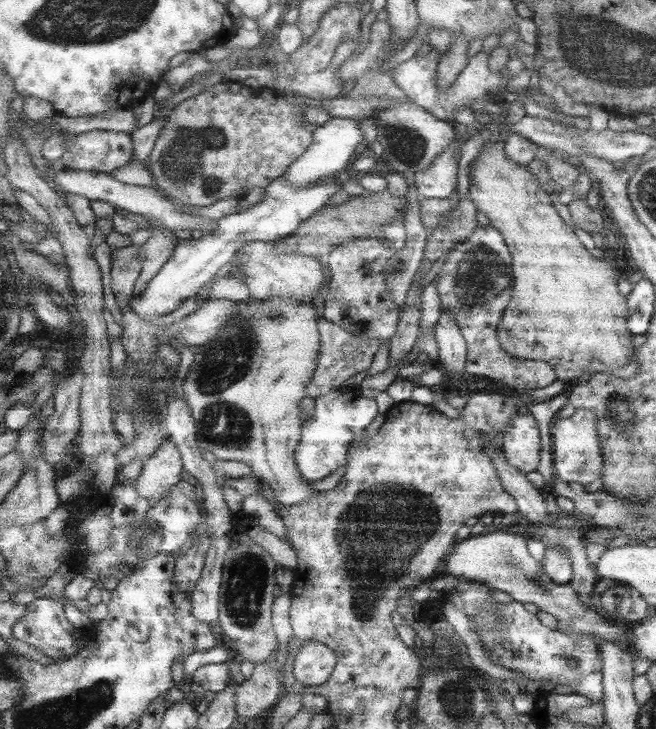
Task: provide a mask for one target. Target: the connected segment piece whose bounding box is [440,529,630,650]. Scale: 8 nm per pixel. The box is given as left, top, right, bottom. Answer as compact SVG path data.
M504 529L464 539L455 544L453 550L449 552L440 574L450 574L466 582L481 583L491 590L502 590L510 594L512 600L516 602L536 604L542 612L552 614L557 620L557 627L573 639L593 637L597 640L612 640L630 650L629 632L623 631L590 606L583 606L583 600L580 600L579 594L576 594L572 585L556 584L544 574L541 562L528 552L524 535L519 536Z

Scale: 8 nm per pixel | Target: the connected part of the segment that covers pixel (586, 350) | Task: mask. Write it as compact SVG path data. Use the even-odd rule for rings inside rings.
M496 132L489 140L486 140L471 164L472 168L469 174L470 184L468 192L477 211L482 212L482 214L490 220L490 227L500 232L511 255L512 278L514 278L514 283L512 283L512 290L507 294L507 297L510 298L510 302L501 316L500 324L498 324L496 332L496 338L498 338L502 350L508 352L508 354L514 356L514 358L539 360L551 364L557 374L557 379L562 381L579 378L584 372L589 372L591 375L596 372L603 372L613 374L615 377L631 377L638 368L636 360L636 358L638 358L636 357L636 350L638 350L638 348L633 347L632 340L634 335L630 335L630 331L627 327L628 307L626 296L620 295L618 291L618 280L616 276L621 274L621 272L617 270L611 254L605 258L598 258L592 256L592 254L586 250L574 233L575 230L570 228L568 224L565 224L555 210L549 193L542 189L538 177L530 173L527 166L515 163L512 159L509 159L509 156L506 156L504 147L505 141L498 136Z

